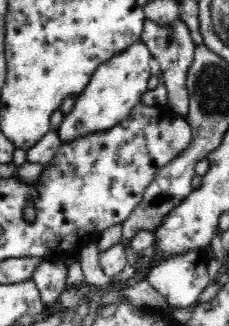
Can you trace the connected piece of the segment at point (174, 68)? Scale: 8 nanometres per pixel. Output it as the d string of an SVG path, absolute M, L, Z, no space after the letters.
M145 18L140 38L140 41L150 49L153 58L157 60L156 68L162 72L164 84L167 88L165 109L185 119L188 116L190 106L190 95L186 88L187 74L194 60L195 48L197 47L190 36L190 29L180 18L172 26L159 25L157 22Z

